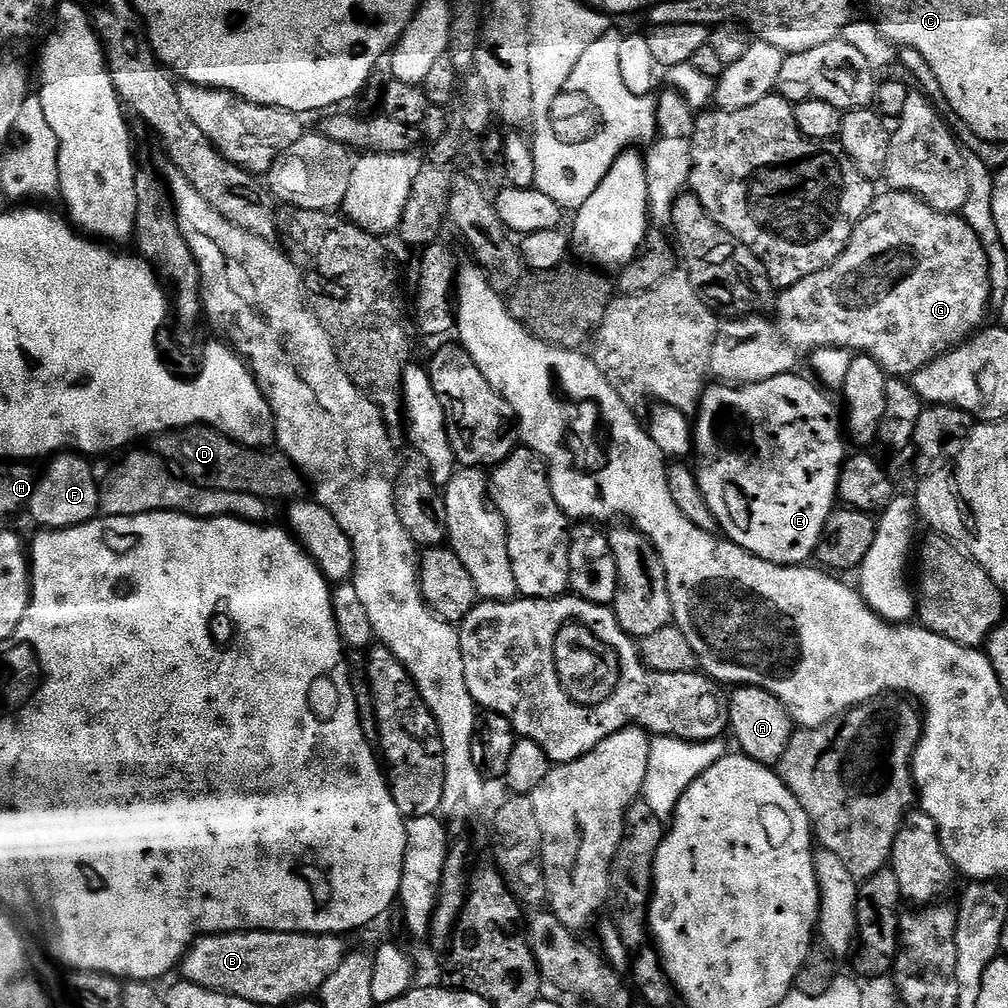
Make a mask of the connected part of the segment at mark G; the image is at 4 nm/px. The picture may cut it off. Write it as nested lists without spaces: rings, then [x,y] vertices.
[[[892,190],[889,191],[889,193],[889,196],[884,200],[884,205],[882,205],[881,208],[877,210],[877,212],[870,213],[869,216],[861,222],[861,224],[857,223],[855,225],[852,240],[849,242],[848,248],[839,258],[837,258],[837,260],[833,262],[830,267],[828,267],[826,270],[822,270],[818,274],[814,274],[810,278],[806,278],[802,282],[798,282],[794,286],[783,289],[783,291],[779,293],[778,299],[774,304],[774,311],[776,310],[776,321],[774,321],[773,324],[758,325],[756,328],[756,333],[754,333],[753,336],[749,338],[749,340],[736,340],[740,336],[739,330],[732,328],[728,332],[727,329],[726,336],[729,336],[732,341],[730,341],[729,344],[725,346],[725,348],[723,345],[722,351],[718,356],[718,372],[721,372],[721,374],[724,375],[721,377],[727,378],[732,382],[739,382],[740,384],[757,384],[758,382],[769,380],[770,378],[774,378],[775,376],[787,376],[789,374],[795,373],[797,371],[796,363],[799,362],[800,356],[805,355],[804,357],[807,357],[809,354],[815,352],[817,348],[849,348],[849,350],[853,354],[873,356],[875,360],[883,366],[885,373],[887,373],[889,377],[911,378],[915,376],[919,368],[925,368],[930,362],[934,362],[940,356],[945,356],[948,352],[952,351],[953,348],[959,348],[961,344],[965,343],[965,341],[967,341],[969,338],[976,335],[978,329],[985,323],[985,321],[983,322],[983,320],[984,315],[986,315],[988,312],[988,299],[993,299],[994,296],[994,289],[992,287],[992,265],[990,263],[989,249],[986,247],[984,241],[981,240],[980,235],[977,234],[975,228],[973,228],[972,225],[964,219],[963,215],[953,214],[950,212],[939,212],[938,210],[931,208],[931,206],[925,202],[923,196],[917,196],[915,192],[897,192],[895,190]]]

